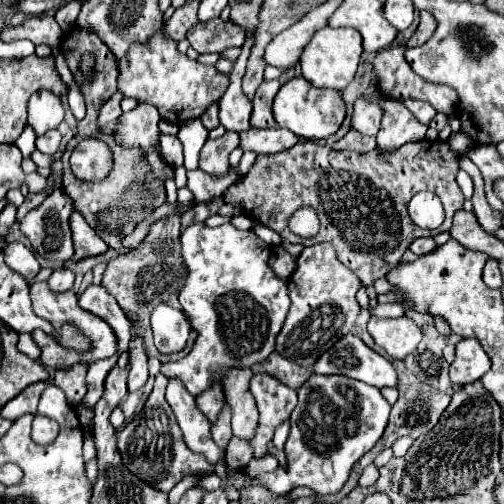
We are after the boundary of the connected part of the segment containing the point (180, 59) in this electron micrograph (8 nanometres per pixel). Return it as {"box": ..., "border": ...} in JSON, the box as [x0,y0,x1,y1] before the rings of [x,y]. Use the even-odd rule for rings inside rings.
{"box":[118,33,230,125],"border":[[[164,33],[152,37],[146,45],[132,45],[128,55],[120,61],[118,91],[122,91],[126,97],[138,99],[140,103],[154,105],[160,111],[162,119],[176,125],[200,117],[208,105],[212,105],[224,95],[228,85],[230,79],[226,75],[218,73],[210,65],[190,61]]]}

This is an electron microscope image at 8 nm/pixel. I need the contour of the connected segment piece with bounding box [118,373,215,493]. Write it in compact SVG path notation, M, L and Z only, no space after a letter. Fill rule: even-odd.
M158 373L156 381L154 381L154 389L144 405L144 409L118 433L118 449L122 453L122 461L124 465L138 473L138 477L168 493L182 477L196 473L197 471L215 471L215 465L209 463L200 457L200 453L192 453L186 445L184 445L184 437L180 433L180 427L176 423L176 417L168 405L168 401L164 399L164 391L166 391L168 379Z

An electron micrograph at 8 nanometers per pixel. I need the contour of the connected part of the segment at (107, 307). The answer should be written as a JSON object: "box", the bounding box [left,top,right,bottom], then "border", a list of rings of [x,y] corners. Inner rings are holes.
{"box":[80,285,130,355],"border":[[[90,285],[80,297],[80,307],[98,315],[100,319],[108,321],[112,325],[112,329],[116,329],[116,337],[118,337],[118,355],[124,353],[128,349],[128,341],[130,341],[130,321],[126,317],[126,313],[120,309],[120,305],[116,303],[116,299],[102,287],[102,285]]]}

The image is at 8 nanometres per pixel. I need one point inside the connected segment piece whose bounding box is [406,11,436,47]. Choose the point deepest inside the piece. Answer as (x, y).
(427, 26)

